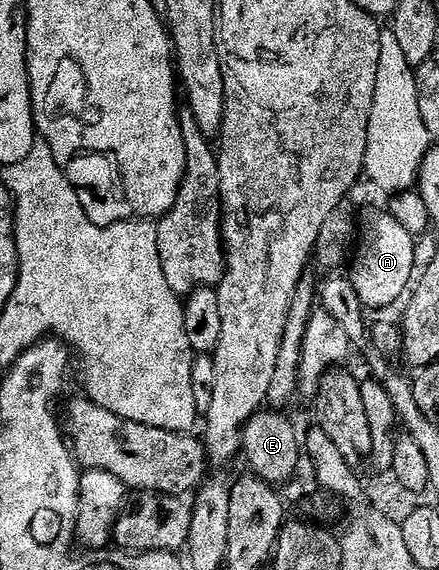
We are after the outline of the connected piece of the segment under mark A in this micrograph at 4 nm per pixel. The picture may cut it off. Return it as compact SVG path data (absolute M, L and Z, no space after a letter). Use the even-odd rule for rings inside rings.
M388 210L364 212L359 216L359 243L351 260L351 279L366 309L389 308L414 283L416 262L415 237L403 230ZM410 283L410 284L409 284Z

